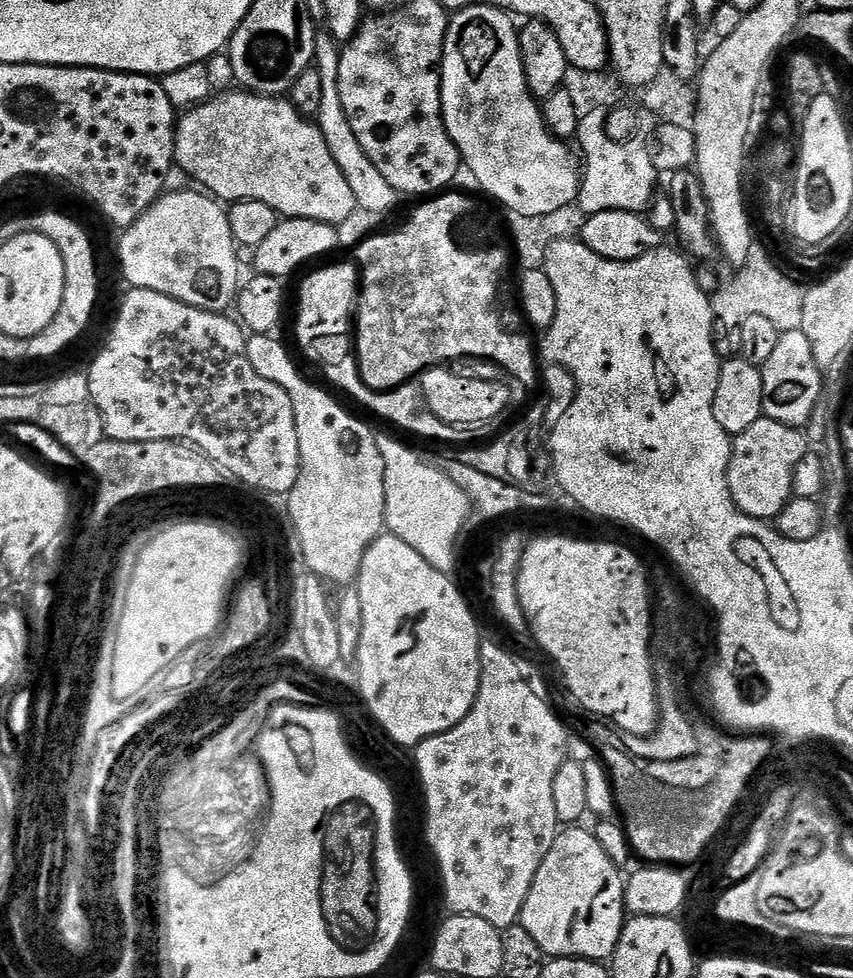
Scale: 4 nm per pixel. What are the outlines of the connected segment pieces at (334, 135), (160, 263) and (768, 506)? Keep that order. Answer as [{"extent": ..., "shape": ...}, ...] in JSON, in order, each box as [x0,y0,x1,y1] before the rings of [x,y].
[{"extent":[314,30,398,216],"shape":[[[326,30],[317,31],[314,66],[322,78],[322,106],[318,123],[326,138],[326,146],[330,150],[330,154],[334,154],[334,162],[338,162],[342,174],[346,174],[346,182],[350,182],[350,190],[354,190],[354,198],[359,211],[361,213],[369,212],[372,216],[380,216],[395,206],[398,193],[394,190],[394,186],[390,186],[390,182],[386,182],[386,178],[382,178],[378,166],[374,166],[374,162],[370,162],[370,158],[366,158],[366,150],[362,150],[362,146],[358,146],[358,138],[354,138],[354,130],[350,130],[346,110],[342,110],[342,97],[338,94],[338,66],[340,65],[341,51],[341,45],[336,43],[330,33]]]},{"extent":[120,191,242,313],"shape":[[[165,191],[160,199],[148,207],[146,214],[142,214],[142,218],[126,229],[120,240],[120,268],[132,288],[154,290],[207,312],[227,313],[235,305],[242,287],[240,260],[236,257],[238,245],[230,234],[225,205],[203,191],[195,191]]]},{"extent":[728,416,810,521],"shape":[[[761,416],[750,430],[742,430],[735,436],[728,467],[730,494],[740,511],[755,520],[775,521],[777,516],[793,499],[794,472],[798,462],[810,451],[810,440],[799,428],[791,428],[768,416]]]}]

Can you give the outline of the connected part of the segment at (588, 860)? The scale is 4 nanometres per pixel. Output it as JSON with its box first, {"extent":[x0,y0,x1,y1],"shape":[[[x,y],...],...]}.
{"extent":[519,826,626,961],"shape":[[[568,826],[554,838],[554,846],[550,846],[550,854],[542,858],[538,866],[538,874],[534,874],[534,882],[530,886],[530,894],[526,894],[526,902],[520,911],[519,923],[526,926],[526,931],[542,946],[545,957],[581,956],[587,960],[607,961],[612,951],[618,946],[618,938],[626,923],[624,907],[625,877],[620,877],[621,869],[602,850],[602,842],[598,842],[595,831],[588,832],[584,826]]]}

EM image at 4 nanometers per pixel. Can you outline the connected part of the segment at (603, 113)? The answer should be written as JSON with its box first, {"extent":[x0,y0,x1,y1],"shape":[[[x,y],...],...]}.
{"extent":[575,108,660,217],"shape":[[[607,108],[593,110],[580,119],[575,135],[584,161],[577,204],[587,217],[612,210],[643,213],[651,205],[657,193],[656,182],[660,179],[649,135],[647,138],[644,132],[639,132],[626,143],[610,140],[605,130],[609,113]]]}

